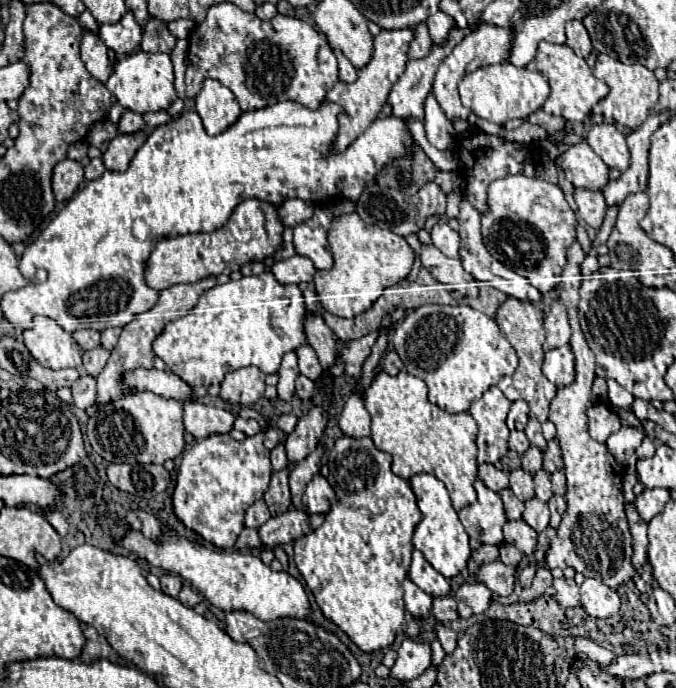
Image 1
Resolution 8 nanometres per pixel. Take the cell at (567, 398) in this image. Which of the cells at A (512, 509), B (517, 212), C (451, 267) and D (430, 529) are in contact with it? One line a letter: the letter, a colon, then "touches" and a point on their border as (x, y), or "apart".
A: apart
B: touches (566, 258)
C: apart
D: apart

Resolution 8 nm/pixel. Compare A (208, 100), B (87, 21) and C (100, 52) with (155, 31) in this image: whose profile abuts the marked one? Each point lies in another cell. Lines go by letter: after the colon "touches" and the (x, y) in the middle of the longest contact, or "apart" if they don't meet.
A: apart
B: apart
C: apart

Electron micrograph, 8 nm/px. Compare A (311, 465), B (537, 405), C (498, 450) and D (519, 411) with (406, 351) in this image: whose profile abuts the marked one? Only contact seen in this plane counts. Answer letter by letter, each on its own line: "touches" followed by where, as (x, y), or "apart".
A: apart
B: touches (512, 348)
C: touches (481, 396)
D: apart

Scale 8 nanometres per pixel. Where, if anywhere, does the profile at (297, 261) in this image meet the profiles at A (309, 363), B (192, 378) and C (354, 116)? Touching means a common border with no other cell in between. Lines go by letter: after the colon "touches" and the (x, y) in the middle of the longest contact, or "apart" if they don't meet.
A: apart
B: touches (278, 280)
C: apart

